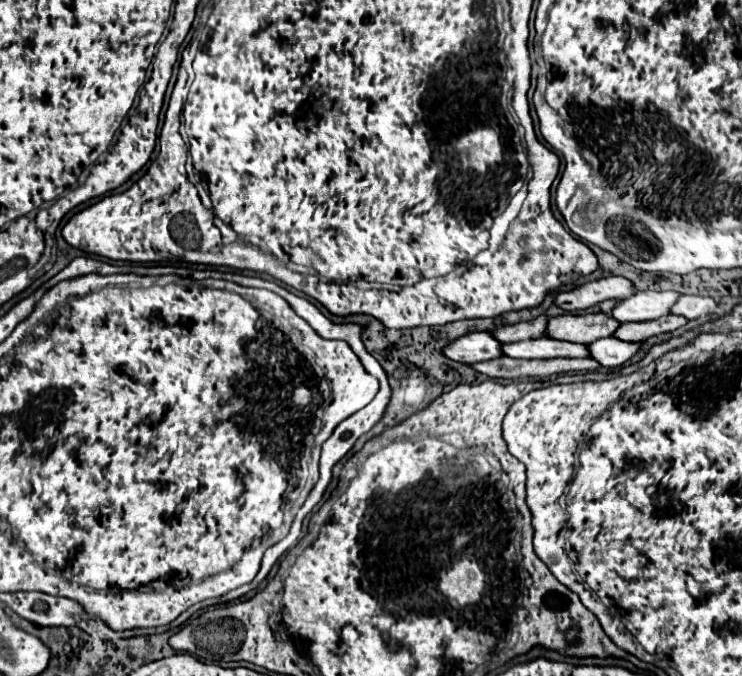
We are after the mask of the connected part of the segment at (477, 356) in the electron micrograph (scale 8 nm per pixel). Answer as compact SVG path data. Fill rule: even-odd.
M470 332L444 348L444 356L462 364L476 364L484 360L492 360L502 356L500 342L492 338L488 332Z

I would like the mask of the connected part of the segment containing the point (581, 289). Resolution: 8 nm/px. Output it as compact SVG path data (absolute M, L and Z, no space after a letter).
M608 276L600 280L586 282L570 292L560 292L554 298L554 304L566 312L576 312L576 310L586 310L602 300L626 300L634 294L634 286L630 280L622 276Z

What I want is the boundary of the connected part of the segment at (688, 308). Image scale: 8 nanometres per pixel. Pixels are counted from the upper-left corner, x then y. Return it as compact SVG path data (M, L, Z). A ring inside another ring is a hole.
M680 296L680 300L676 300L676 304L672 306L672 314L692 320L692 318L710 316L714 308L716 308L716 302L708 296Z

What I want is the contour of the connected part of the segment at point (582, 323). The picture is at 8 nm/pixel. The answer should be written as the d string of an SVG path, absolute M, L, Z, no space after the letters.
M562 314L550 318L546 324L546 336L576 344L590 344L598 338L610 336L620 324L606 314Z

